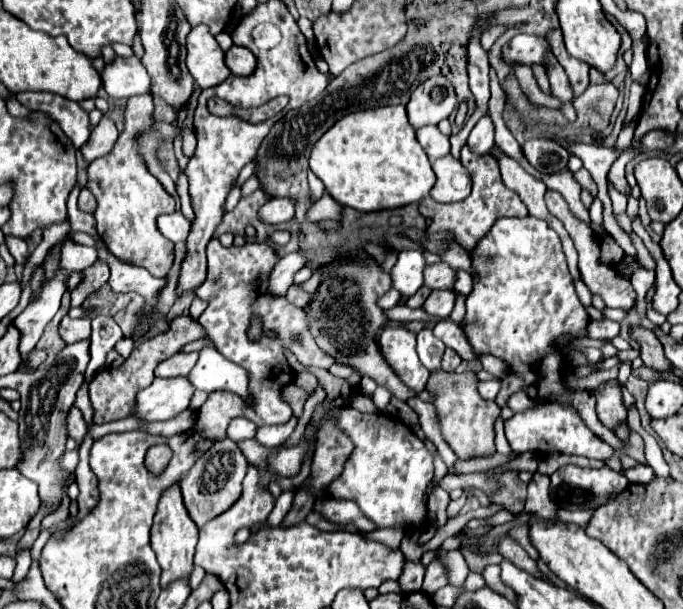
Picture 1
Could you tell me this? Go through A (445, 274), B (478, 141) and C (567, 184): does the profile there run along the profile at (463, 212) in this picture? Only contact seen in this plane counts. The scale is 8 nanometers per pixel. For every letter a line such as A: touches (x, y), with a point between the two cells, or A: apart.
A: apart
B: touches (475, 151)
C: apart

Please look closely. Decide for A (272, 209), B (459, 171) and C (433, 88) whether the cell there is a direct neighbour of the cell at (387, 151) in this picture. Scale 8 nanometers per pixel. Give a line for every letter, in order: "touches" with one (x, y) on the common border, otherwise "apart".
A: apart
B: touches (435, 175)
C: touches (408, 119)

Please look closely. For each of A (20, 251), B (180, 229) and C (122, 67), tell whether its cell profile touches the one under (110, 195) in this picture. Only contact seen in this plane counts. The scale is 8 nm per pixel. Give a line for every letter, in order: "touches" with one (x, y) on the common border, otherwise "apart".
A: apart
B: touches (159, 229)
C: touches (139, 95)

